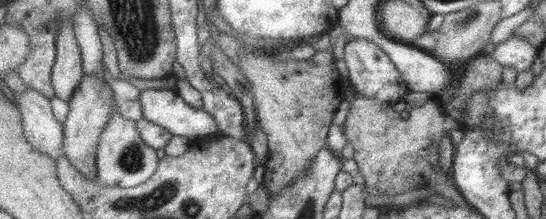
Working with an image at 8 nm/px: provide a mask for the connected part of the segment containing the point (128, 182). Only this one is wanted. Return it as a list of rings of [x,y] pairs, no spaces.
[[[117,103],[112,109],[110,120],[100,136],[96,152],[96,178],[105,186],[128,189],[143,184],[154,175],[159,156],[157,156],[156,149],[151,148],[138,134],[136,121],[123,118],[117,113],[116,108]]]

